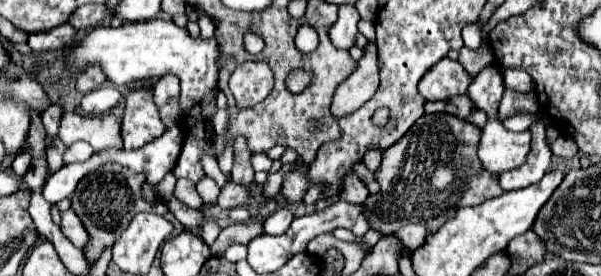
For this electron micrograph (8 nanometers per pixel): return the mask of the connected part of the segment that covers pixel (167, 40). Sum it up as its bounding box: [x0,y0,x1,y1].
[67,20,219,184]

